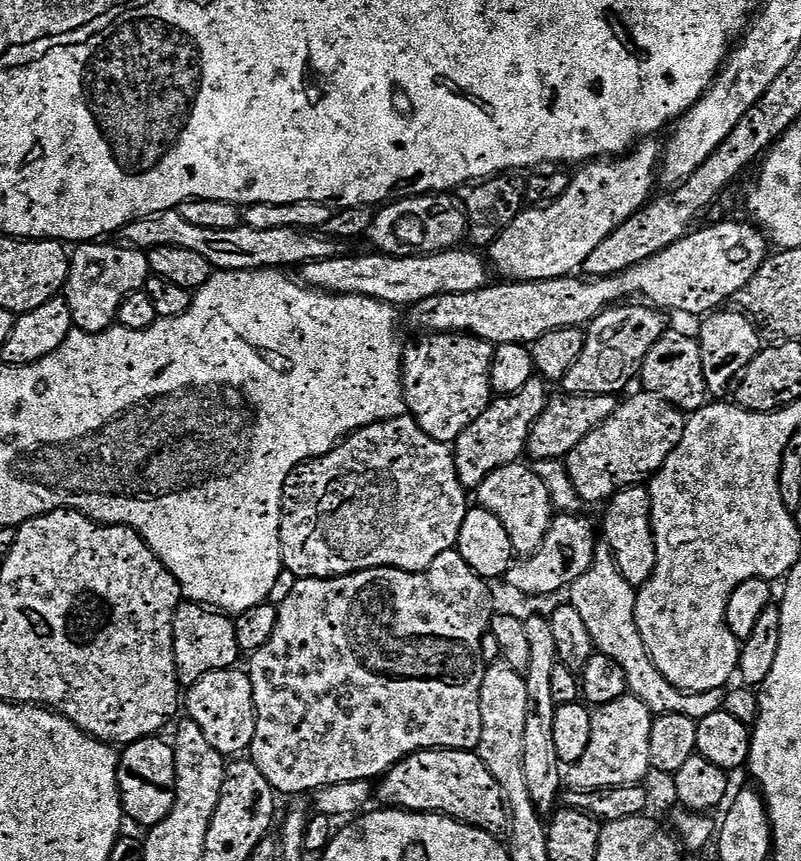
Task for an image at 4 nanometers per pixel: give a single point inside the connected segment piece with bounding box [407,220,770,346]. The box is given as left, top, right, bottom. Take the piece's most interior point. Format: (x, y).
(697, 275)

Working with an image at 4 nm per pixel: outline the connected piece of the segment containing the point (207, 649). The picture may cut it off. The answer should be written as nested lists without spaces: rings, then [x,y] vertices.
[[[181,603],[179,610],[176,611],[176,621],[174,622],[174,654],[176,655],[176,669],[180,675],[180,682],[184,686],[197,684],[200,679],[211,672],[237,667],[238,661],[236,659],[241,659],[242,653],[233,617],[202,604]]]

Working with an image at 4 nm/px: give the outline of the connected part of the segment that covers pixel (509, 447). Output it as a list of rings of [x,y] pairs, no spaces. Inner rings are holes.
[[[534,378],[518,390],[518,394],[496,396],[488,409],[482,413],[462,434],[454,445],[456,469],[465,489],[476,490],[490,474],[507,464],[515,464],[528,451],[528,439],[532,428],[538,422],[542,410],[550,399],[549,385],[543,379]],[[521,455],[521,456],[520,456]]]

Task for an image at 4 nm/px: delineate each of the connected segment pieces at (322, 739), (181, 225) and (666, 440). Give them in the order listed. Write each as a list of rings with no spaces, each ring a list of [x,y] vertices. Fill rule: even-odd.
[[[453,550],[446,554],[438,554],[438,558],[434,558],[434,562],[425,572],[407,572],[406,570],[398,570],[397,568],[371,568],[370,570],[355,572],[349,576],[330,576],[327,580],[300,578],[297,579],[295,583],[296,585],[289,590],[288,597],[282,602],[279,601],[278,607],[280,613],[278,614],[278,630],[274,630],[274,638],[270,638],[270,642],[266,646],[262,646],[258,649],[257,652],[251,653],[250,660],[252,660],[252,665],[247,665],[246,668],[248,675],[252,677],[254,704],[256,706],[256,733],[254,734],[254,742],[250,749],[250,759],[252,763],[258,766],[258,770],[262,770],[266,782],[270,782],[270,786],[275,792],[283,795],[285,792],[288,796],[296,796],[299,792],[315,794],[319,788],[334,786],[338,782],[358,782],[359,780],[375,781],[377,778],[383,777],[384,773],[391,770],[400,760],[405,760],[406,757],[412,756],[415,752],[425,752],[431,748],[452,748],[456,752],[479,749],[480,739],[482,738],[480,695],[482,694],[482,684],[486,671],[486,663],[483,656],[483,640],[490,632],[494,609],[492,609],[492,596],[488,593],[488,588],[490,588],[489,581],[483,580],[482,577],[464,561],[459,550]]]
[[[179,210],[157,212],[154,216],[144,216],[140,220],[132,220],[122,229],[122,240],[125,245],[151,250],[158,246],[182,246],[186,250],[195,250],[212,263],[213,269],[222,272],[258,272],[261,270],[292,270],[305,264],[326,262],[330,258],[341,255],[342,244],[339,240],[331,240],[327,234],[316,230],[301,230],[299,228],[275,228],[274,230],[254,230],[241,226],[234,230],[202,230],[202,226],[193,226],[182,218]]]
[[[640,390],[637,396],[632,396],[628,401],[617,405],[617,408],[598,428],[590,433],[574,448],[566,458],[566,467],[570,474],[570,480],[574,482],[576,493],[580,495],[581,501],[587,504],[600,504],[612,499],[617,492],[623,488],[643,485],[651,481],[652,477],[660,471],[670,454],[682,442],[686,427],[685,413],[657,396],[651,396],[648,391]]]

